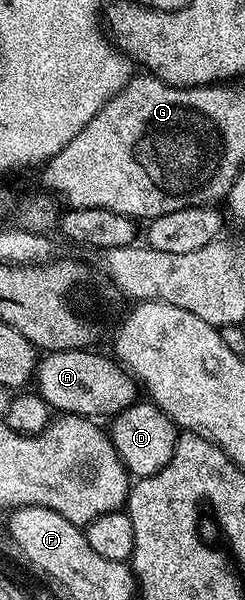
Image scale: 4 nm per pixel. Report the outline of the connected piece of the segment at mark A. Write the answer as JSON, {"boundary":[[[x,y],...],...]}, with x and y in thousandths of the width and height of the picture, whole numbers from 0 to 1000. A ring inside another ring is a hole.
{"boundary":[[[216,583],[147,605],[139,650],[216,685],[339,690],[380,700],[437,698],[506,685],[563,663],[563,638],[486,603],[339,583]],[[559,650],[559,657],[555,657]]]}

